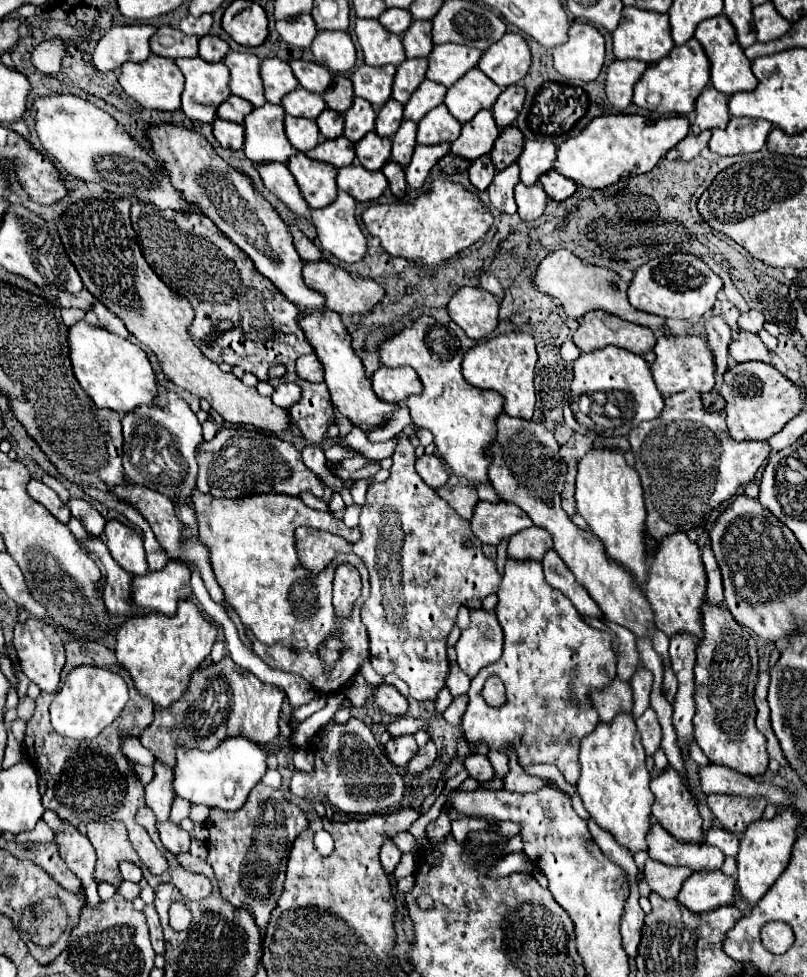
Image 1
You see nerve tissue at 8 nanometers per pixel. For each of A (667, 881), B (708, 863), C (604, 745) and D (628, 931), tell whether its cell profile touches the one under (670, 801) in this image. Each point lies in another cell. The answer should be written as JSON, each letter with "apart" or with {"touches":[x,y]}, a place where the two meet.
{"A":"apart","B":{"touches":[676,838]},"C":{"touches":[652,795]},"D":"apart"}

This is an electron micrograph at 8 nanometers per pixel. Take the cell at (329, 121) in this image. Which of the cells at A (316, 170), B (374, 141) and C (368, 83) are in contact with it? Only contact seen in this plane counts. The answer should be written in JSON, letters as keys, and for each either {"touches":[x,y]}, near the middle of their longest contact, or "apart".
{"A":"apart","B":"apart","C":"apart"}

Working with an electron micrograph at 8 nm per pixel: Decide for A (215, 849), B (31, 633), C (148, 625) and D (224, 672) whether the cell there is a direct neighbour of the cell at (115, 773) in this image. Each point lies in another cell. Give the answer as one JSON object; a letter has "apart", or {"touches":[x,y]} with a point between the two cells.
{"A":"apart","B":{"touches":[64,651]},"C":{"touches":[131,677]},"D":{"touches":[149,723]}}

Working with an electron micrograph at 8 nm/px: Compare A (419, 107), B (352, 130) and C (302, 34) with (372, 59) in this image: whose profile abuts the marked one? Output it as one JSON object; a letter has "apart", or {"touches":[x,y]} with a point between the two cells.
{"A":"apart","B":"apart","C":"apart"}

